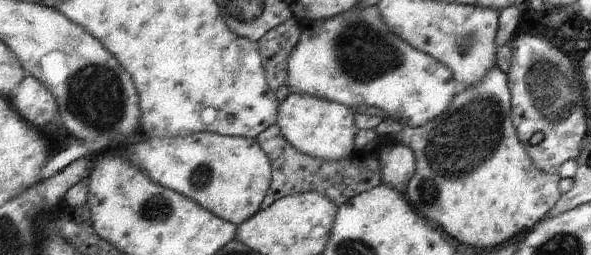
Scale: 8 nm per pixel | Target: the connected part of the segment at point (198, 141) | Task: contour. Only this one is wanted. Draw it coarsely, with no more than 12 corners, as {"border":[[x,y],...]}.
{"border":[[150,137],[125,160],[239,225],[272,179],[257,139]]}

